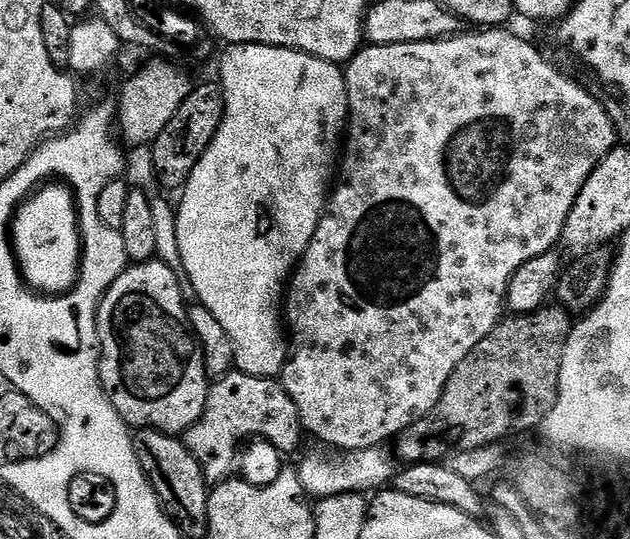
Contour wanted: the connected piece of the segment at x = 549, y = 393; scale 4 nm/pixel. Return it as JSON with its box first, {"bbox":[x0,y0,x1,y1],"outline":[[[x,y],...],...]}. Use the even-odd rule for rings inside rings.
{"bbox":[396,306,570,466],"outline":[[[546,306],[539,309],[538,312],[529,312],[525,316],[516,314],[506,315],[501,323],[495,326],[495,330],[491,335],[487,338],[483,338],[483,342],[479,342],[479,346],[475,346],[475,350],[471,350],[471,354],[467,354],[467,358],[463,358],[463,362],[459,362],[459,366],[453,371],[452,378],[447,382],[447,386],[443,390],[441,401],[438,402],[438,404],[436,404],[436,406],[434,406],[434,408],[432,408],[419,422],[415,422],[410,428],[403,430],[400,436],[396,437],[396,459],[405,466],[411,464],[424,464],[426,462],[441,462],[444,461],[454,449],[458,452],[466,452],[467,450],[475,450],[476,448],[487,448],[496,445],[498,443],[496,440],[501,440],[504,436],[509,436],[512,432],[519,431],[520,428],[525,432],[531,431],[532,428],[540,429],[542,425],[544,425],[545,417],[548,416],[557,401],[561,359],[565,353],[565,342],[569,339],[570,331],[570,313],[566,312],[565,309],[560,306]]]}

